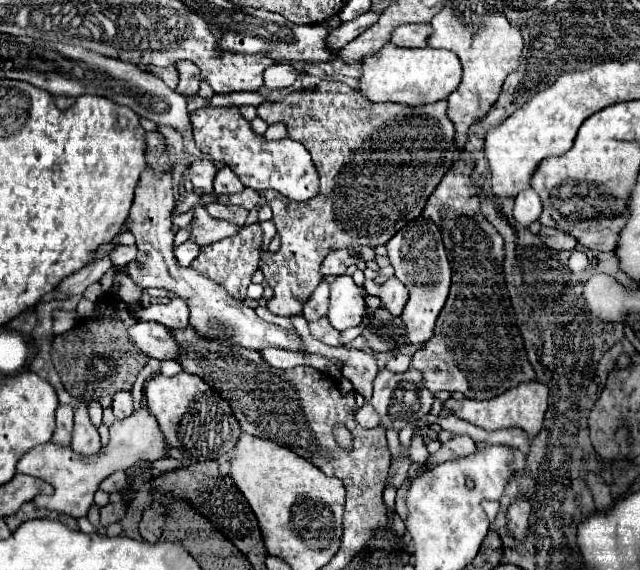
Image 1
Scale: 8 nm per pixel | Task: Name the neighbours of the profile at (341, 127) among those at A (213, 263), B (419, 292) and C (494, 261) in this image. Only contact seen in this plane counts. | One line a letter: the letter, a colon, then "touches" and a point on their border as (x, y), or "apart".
A: touches (259, 259)
B: touches (402, 227)
C: touches (438, 185)

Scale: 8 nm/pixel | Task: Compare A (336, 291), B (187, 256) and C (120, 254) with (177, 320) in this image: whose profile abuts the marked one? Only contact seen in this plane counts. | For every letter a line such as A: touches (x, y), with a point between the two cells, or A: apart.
A: apart
B: apart
C: apart

